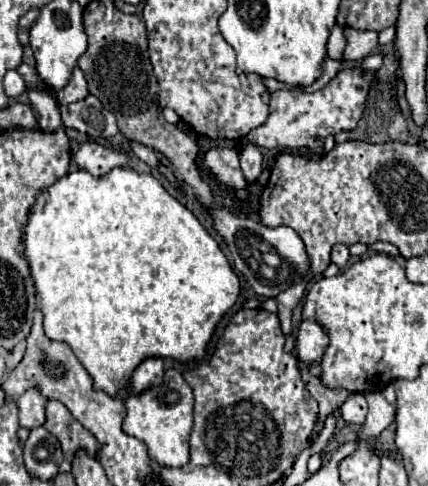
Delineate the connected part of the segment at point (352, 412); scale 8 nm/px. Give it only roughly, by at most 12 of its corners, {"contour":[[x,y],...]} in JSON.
{"contour":[[362,393],[350,395],[340,407],[346,423],[364,423],[368,401]]}

